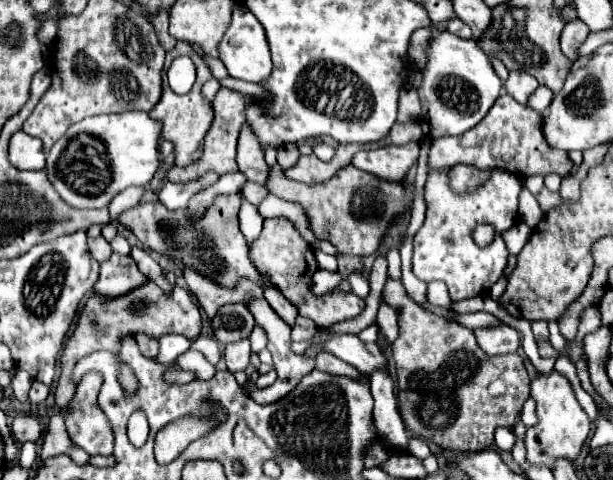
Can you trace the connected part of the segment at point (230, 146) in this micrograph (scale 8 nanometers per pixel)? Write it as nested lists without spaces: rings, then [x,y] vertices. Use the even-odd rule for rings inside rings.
[[[220,88],[220,92],[216,94],[212,106],[214,106],[216,118],[214,118],[214,122],[212,122],[212,128],[210,128],[208,134],[206,134],[204,152],[202,152],[200,160],[196,160],[194,164],[188,164],[186,168],[172,166],[170,172],[168,172],[168,180],[170,180],[170,182],[188,182],[188,180],[192,180],[192,178],[202,176],[202,174],[208,172],[208,170],[216,170],[220,176],[238,170],[238,166],[236,166],[236,140],[238,140],[238,132],[240,132],[242,126],[244,126],[246,98],[244,98],[240,92],[234,92],[234,90],[228,90],[228,88]]]

